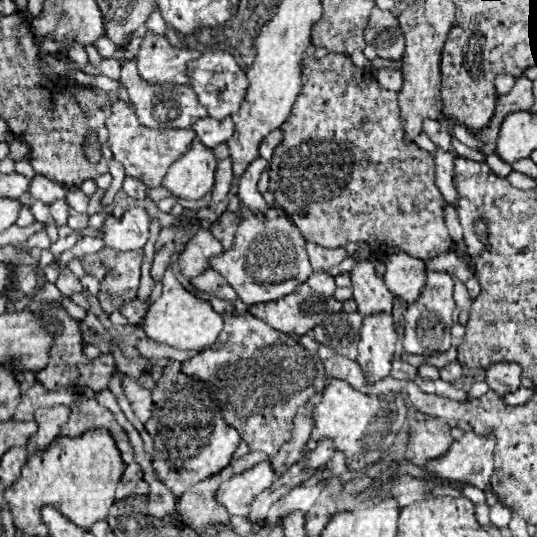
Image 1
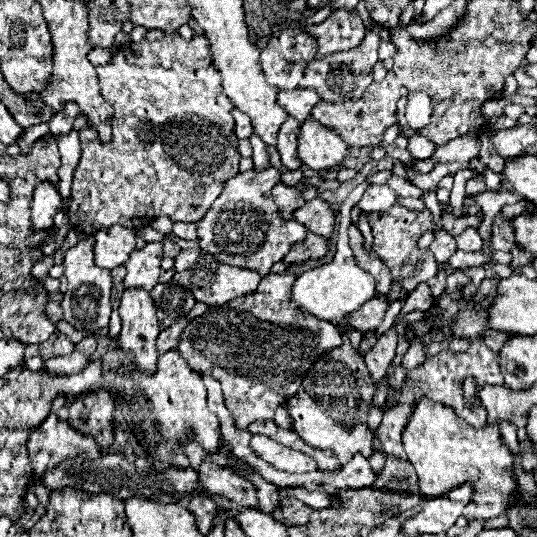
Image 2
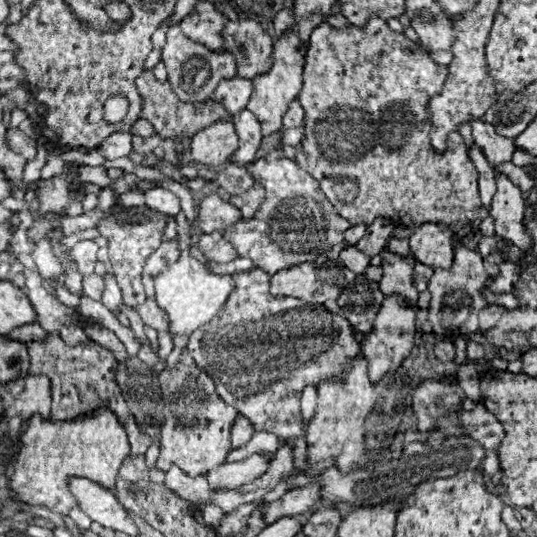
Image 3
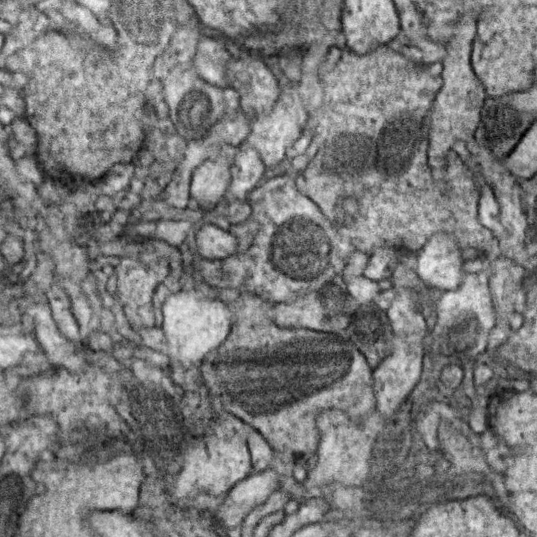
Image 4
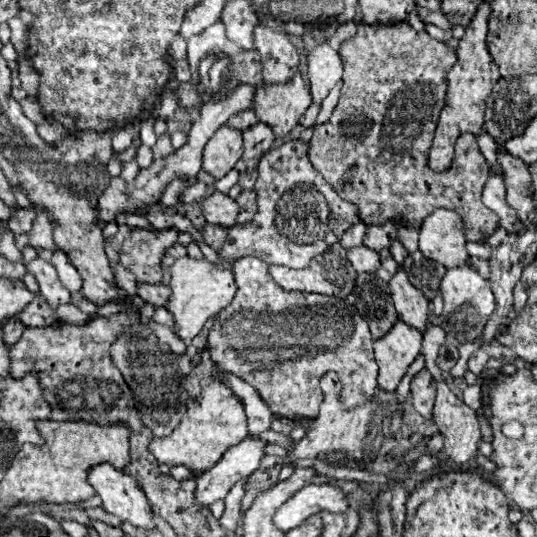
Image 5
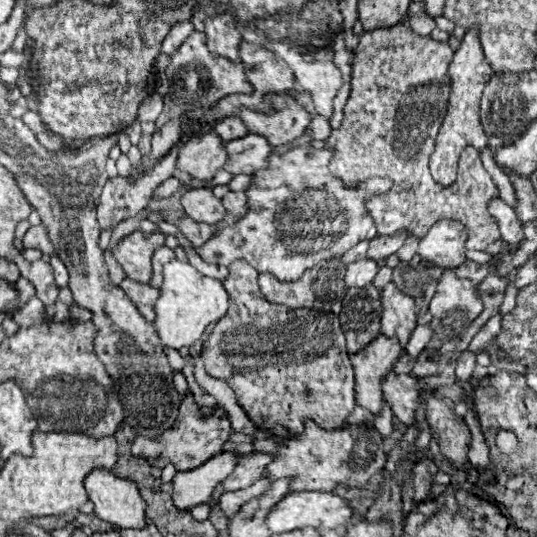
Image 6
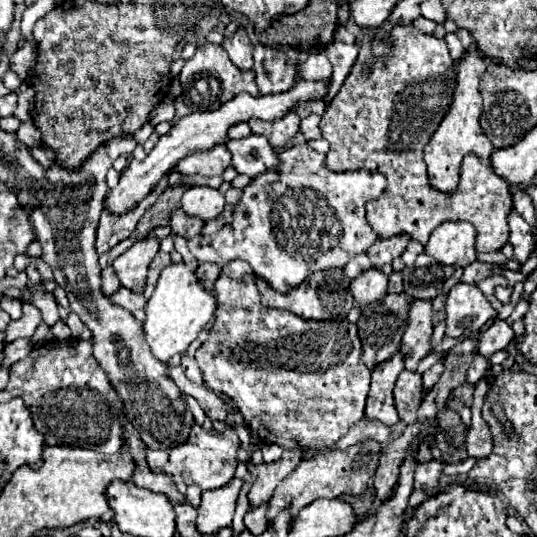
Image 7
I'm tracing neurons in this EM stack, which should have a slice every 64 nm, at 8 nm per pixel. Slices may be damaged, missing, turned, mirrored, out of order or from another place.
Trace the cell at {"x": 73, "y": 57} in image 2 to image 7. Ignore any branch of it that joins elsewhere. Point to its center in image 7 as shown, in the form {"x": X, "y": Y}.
{"x": 460, "y": 133}

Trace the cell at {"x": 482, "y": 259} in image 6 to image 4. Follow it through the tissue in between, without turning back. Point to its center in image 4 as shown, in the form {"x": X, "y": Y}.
{"x": 483, "y": 263}

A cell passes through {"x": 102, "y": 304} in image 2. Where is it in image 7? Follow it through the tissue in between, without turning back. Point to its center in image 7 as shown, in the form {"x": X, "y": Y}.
{"x": 468, "y": 312}

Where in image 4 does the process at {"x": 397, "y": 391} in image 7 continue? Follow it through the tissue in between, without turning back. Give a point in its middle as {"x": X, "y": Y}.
{"x": 430, "y": 418}

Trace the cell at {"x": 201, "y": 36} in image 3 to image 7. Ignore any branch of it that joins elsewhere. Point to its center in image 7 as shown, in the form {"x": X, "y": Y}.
{"x": 240, "y": 47}

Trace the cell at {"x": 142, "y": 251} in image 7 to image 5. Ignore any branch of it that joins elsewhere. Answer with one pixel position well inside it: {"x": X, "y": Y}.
{"x": 141, "y": 255}

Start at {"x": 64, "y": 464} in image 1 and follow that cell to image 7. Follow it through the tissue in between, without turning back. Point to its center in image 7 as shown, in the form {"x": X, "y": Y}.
{"x": 70, "y": 487}

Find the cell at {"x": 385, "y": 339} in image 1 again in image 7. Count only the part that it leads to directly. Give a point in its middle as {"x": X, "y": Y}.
{"x": 380, "y": 402}

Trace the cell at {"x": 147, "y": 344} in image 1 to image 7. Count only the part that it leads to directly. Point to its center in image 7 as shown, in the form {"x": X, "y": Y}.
{"x": 127, "y": 299}

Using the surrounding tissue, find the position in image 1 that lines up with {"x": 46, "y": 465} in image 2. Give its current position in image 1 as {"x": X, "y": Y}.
{"x": 473, "y": 477}

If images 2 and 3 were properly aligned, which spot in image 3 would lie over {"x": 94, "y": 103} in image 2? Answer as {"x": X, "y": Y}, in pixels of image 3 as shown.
{"x": 445, "y": 104}

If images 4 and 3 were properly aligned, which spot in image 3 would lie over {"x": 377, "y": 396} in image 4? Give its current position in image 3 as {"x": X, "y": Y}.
{"x": 366, "y": 370}

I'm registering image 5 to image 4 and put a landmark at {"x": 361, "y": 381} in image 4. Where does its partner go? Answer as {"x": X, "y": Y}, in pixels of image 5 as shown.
{"x": 364, "y": 348}

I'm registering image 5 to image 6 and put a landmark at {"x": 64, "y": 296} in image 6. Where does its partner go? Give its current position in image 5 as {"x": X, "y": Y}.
{"x": 72, "y": 297}

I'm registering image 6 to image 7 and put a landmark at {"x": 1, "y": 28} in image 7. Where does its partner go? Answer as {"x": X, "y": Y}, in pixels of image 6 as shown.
{"x": 0, "y": 25}

